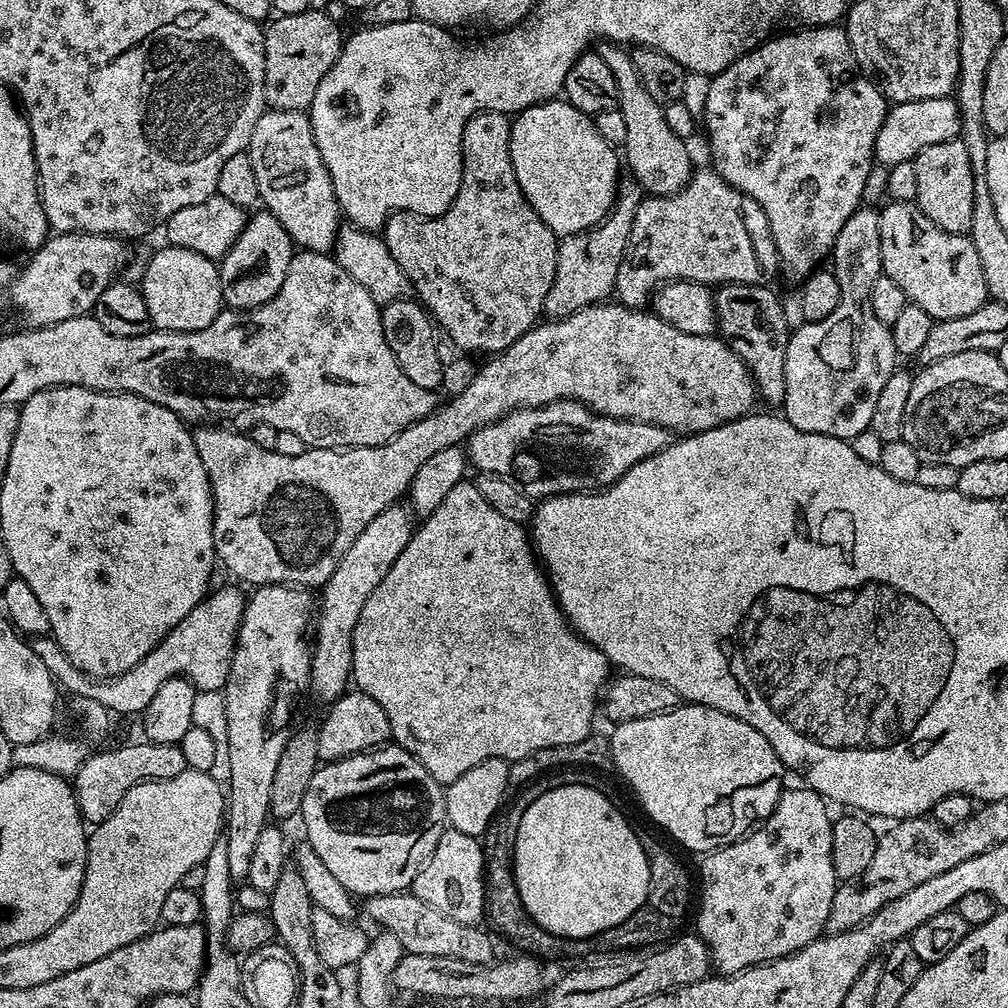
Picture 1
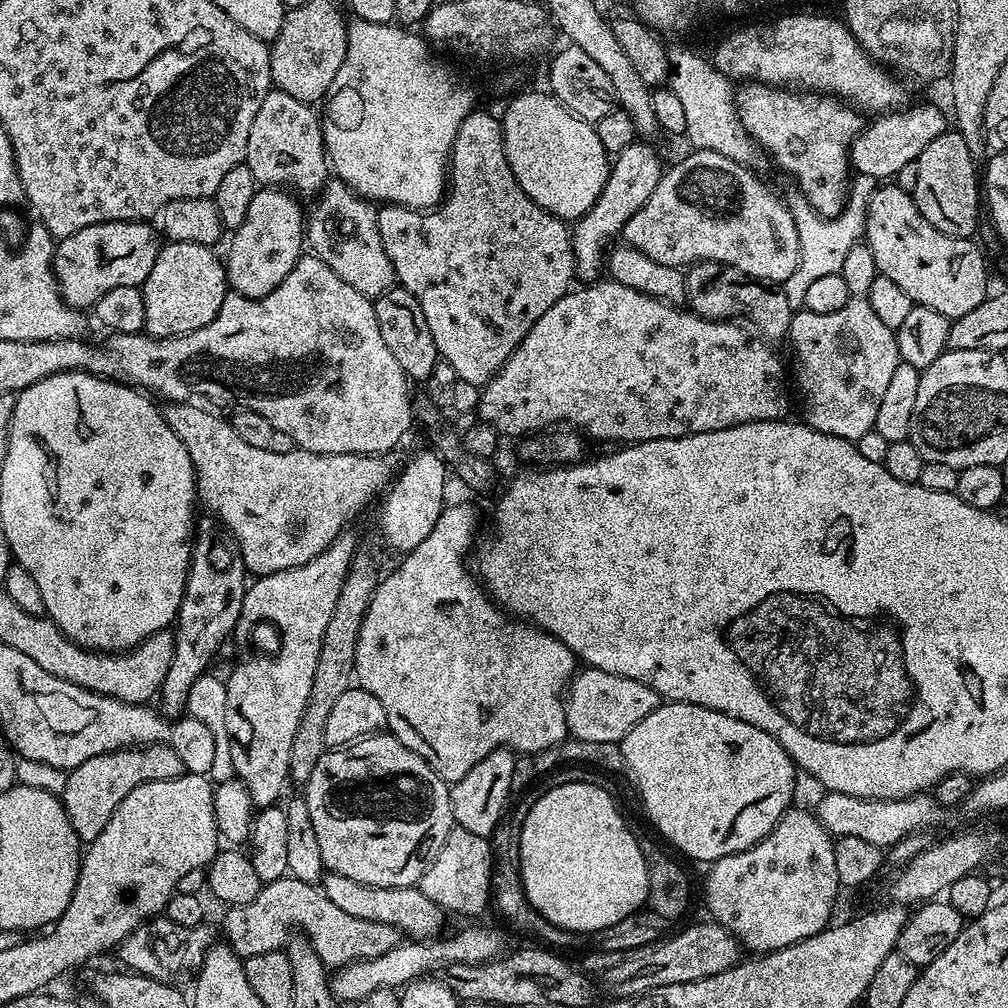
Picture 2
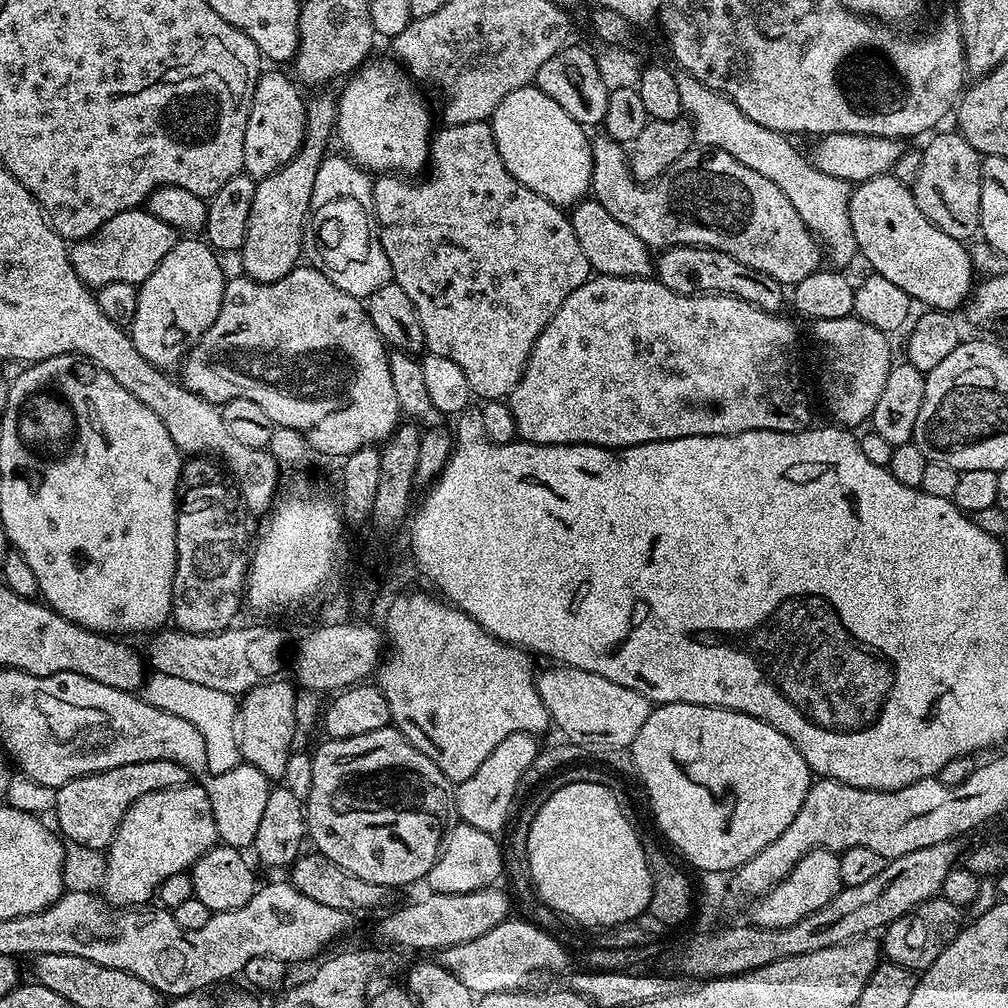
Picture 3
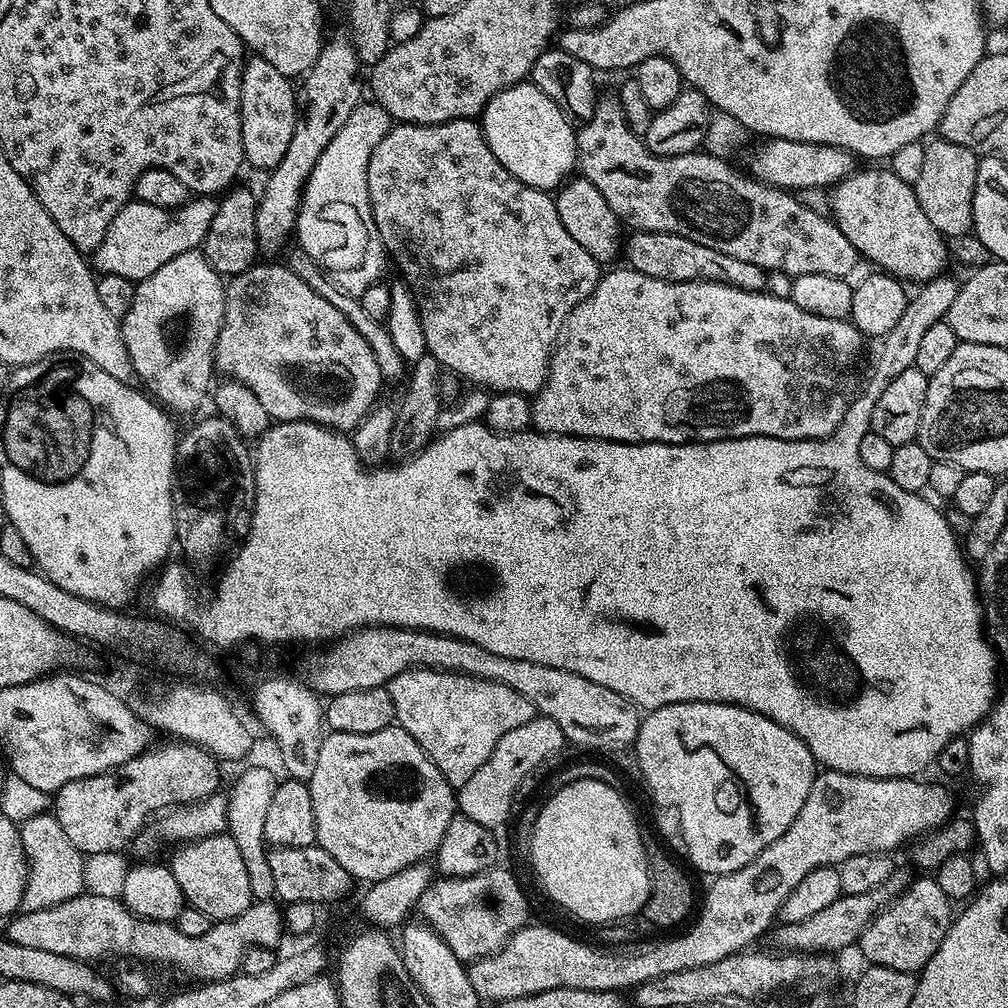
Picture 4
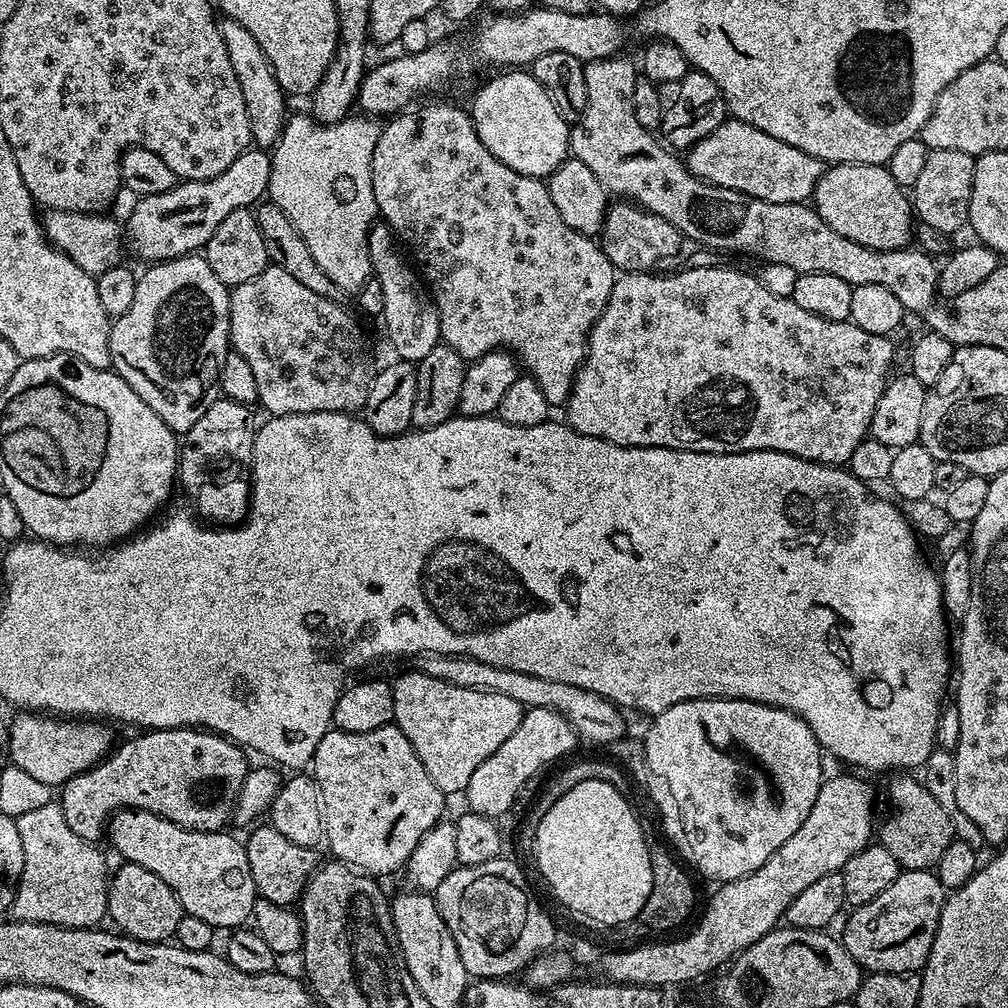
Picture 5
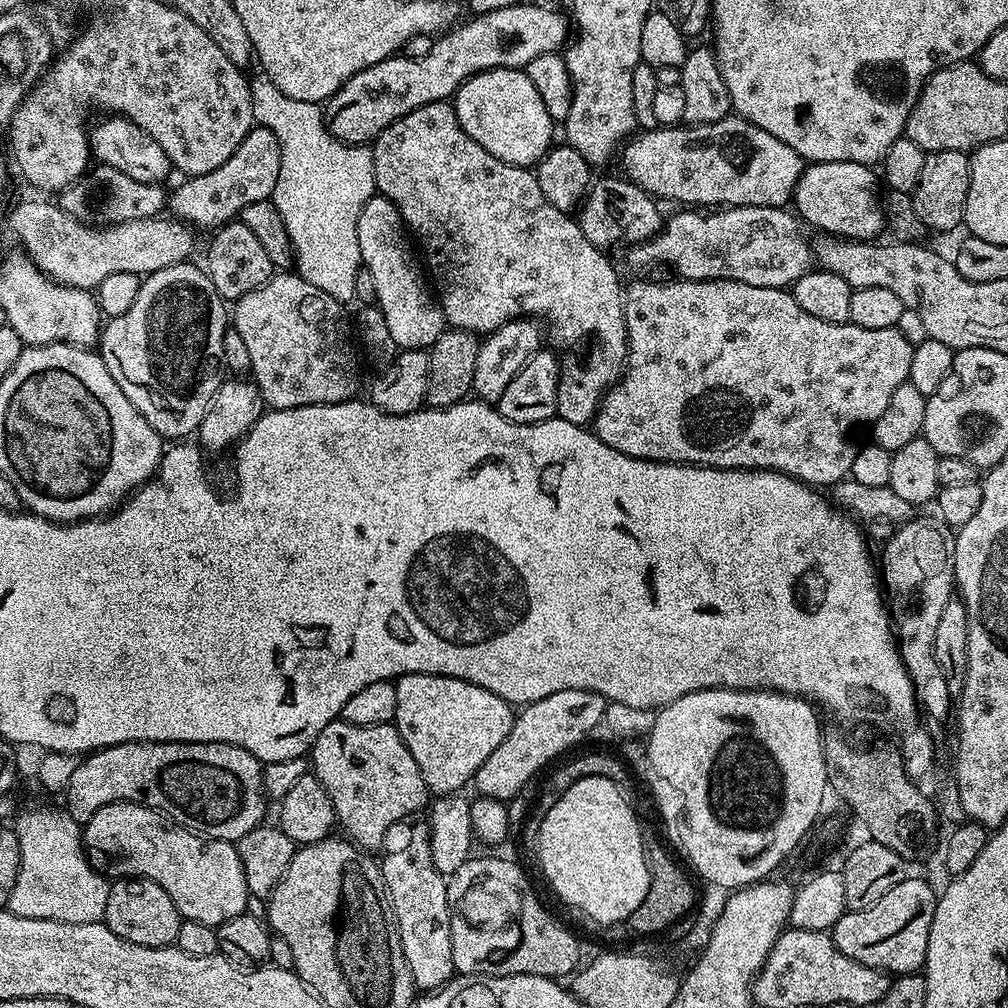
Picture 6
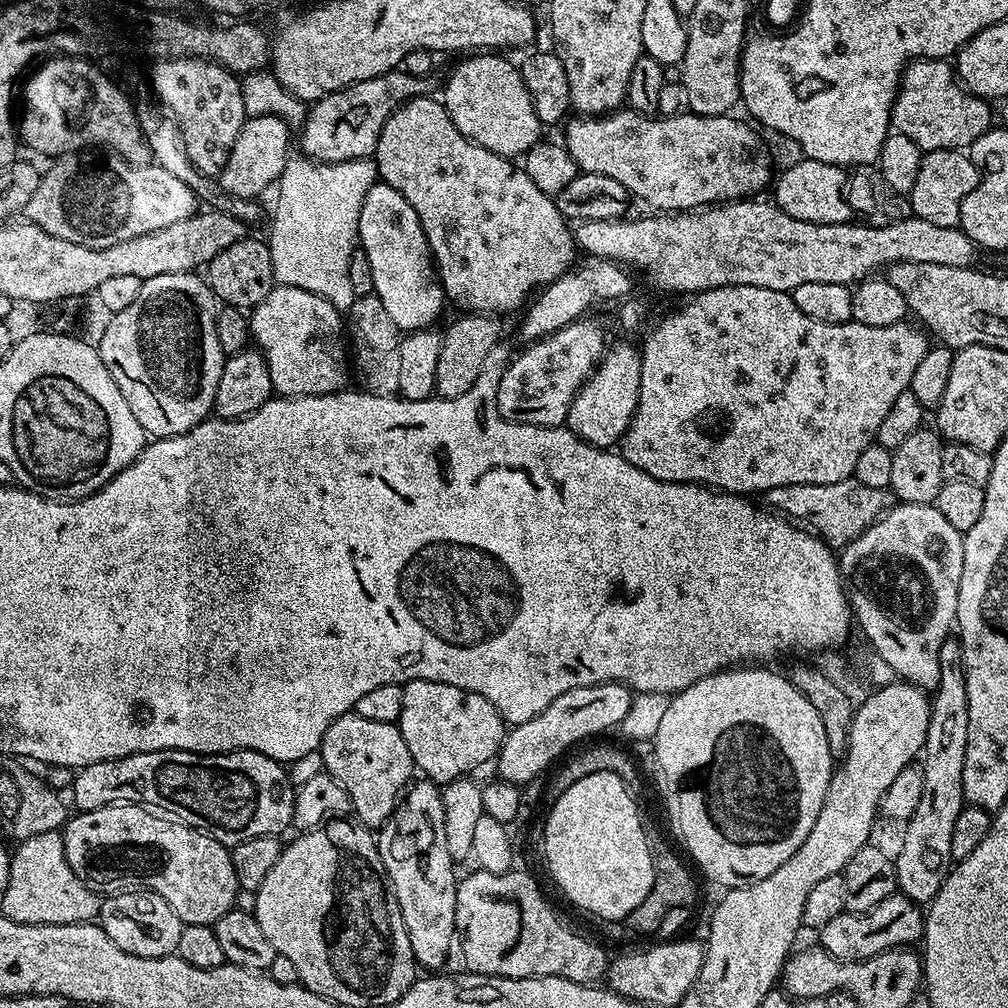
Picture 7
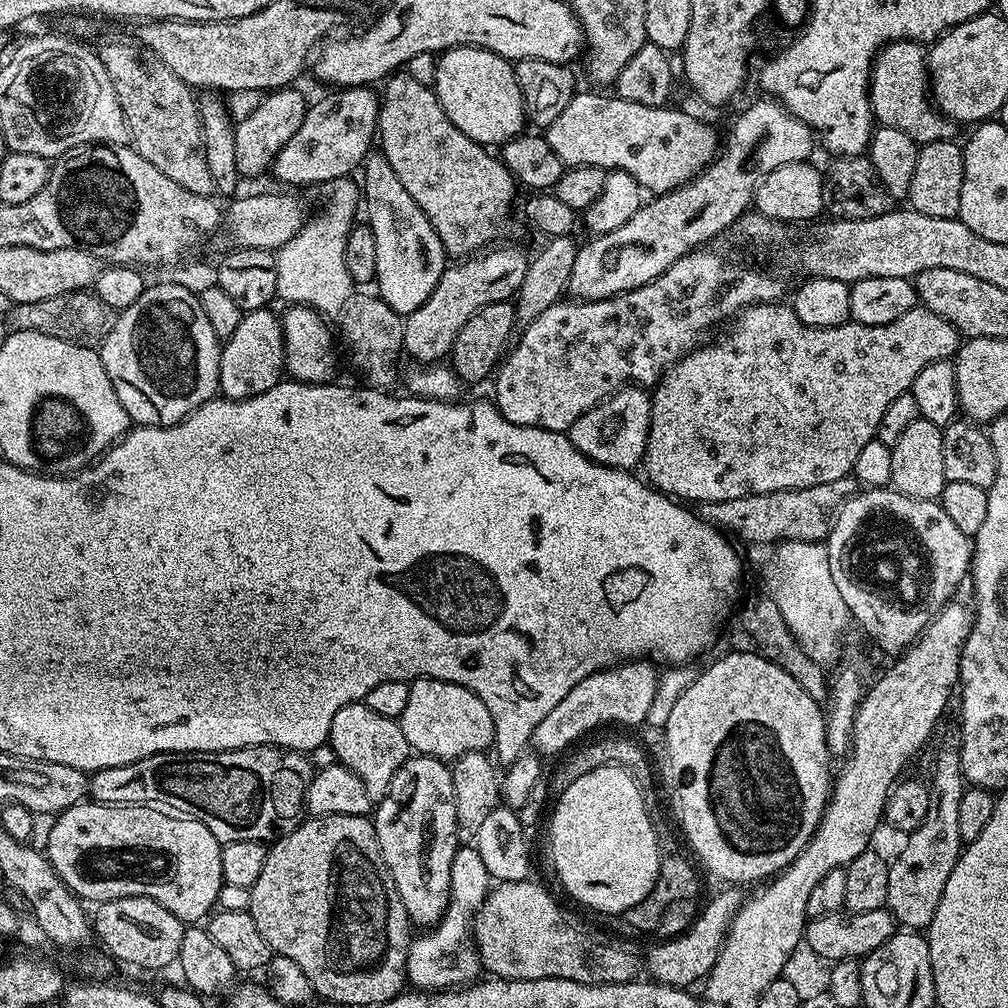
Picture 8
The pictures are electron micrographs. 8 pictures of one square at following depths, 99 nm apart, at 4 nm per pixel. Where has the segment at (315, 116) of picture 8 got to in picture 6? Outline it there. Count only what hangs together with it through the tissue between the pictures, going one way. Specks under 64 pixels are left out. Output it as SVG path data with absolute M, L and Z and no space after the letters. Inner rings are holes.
M517 2L514 6L506 6L493 12L481 12L471 18L473 20L466 21L464 25L461 23L437 35L426 58L410 58L406 54L397 54L350 77L326 102L326 123L332 136L344 144L371 145L376 137L382 134L382 130L386 130L386 126L410 114L410 110L418 110L427 104L438 104L455 97L457 90L471 76L495 68L527 69L528 64L538 58L538 54L560 52L570 40L569 17L564 17L552 8L543 8L540 4Z

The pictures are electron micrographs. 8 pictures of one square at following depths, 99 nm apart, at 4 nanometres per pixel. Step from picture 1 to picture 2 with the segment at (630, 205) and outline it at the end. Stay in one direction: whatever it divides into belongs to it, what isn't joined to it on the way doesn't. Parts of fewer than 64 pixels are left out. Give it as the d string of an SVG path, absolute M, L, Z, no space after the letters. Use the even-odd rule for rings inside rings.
M637 142L626 146L626 150L615 153L608 169L606 186L602 190L598 202L594 202L594 206L590 206L590 210L586 215L581 216L570 228L574 262L576 263L576 276L579 279L584 279L581 281L595 282L601 279L606 268L606 257L614 244L612 239L615 236L617 239L623 233L626 222L630 222L630 218L634 218L634 214L638 214L638 210L642 210L642 206L646 206L657 195L658 189L656 187L660 184L660 176L662 180L665 172L665 165L660 165L660 156L656 153L656 148L652 145L652 142Z

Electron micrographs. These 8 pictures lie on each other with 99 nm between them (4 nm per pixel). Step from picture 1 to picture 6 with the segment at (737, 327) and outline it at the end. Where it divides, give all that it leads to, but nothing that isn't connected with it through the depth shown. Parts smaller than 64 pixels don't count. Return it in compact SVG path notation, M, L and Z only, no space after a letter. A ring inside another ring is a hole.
M617 176L593 179L592 187L588 189L588 195L578 209L578 223L582 234L586 234L592 245L601 250L609 250L615 244L645 244L664 227L665 217L660 216L661 205L652 195L631 180Z

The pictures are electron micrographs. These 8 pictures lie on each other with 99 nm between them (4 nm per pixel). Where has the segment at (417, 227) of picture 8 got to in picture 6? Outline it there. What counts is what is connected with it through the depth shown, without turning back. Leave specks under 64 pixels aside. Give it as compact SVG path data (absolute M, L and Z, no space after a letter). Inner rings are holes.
M373 194L366 206L362 206L362 214L358 214L358 250L361 265L370 270L370 275L374 278L376 304L386 318L387 329L390 330L390 338L395 347L400 350L431 348L446 330L444 309L441 308L439 299L434 298L430 288L428 293L428 288L424 285L425 273L422 271L417 249L406 235L404 219L392 200Z

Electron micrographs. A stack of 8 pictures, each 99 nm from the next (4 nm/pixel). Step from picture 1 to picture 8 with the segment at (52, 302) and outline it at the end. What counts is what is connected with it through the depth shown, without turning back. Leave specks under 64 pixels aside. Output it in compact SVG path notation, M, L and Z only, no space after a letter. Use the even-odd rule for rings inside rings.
M289 86L269 91L261 99L258 110L254 110L254 114L250 114L250 118L241 120L235 125L234 158L236 159L236 169L240 171L241 177L247 178L247 176L260 176L263 172L267 173L276 160L277 154L282 150L282 146L286 146L286 142L290 142L290 138L294 138L298 126L302 126L306 99L304 100L302 93L295 92L296 90L295 87Z

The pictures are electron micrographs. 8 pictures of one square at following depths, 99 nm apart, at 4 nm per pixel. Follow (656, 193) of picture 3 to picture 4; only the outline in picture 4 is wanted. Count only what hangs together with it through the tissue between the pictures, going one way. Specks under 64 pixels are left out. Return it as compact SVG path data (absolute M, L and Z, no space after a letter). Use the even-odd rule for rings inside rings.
M619 100L608 104L608 116L600 116L600 124L591 124L589 120L583 121L583 124L588 127L588 136L584 136L584 144L576 144L579 171L594 182L594 186L598 186L602 198L606 198L621 225L628 227L629 224L629 229L638 232L678 234L682 238L702 242L702 246L722 250L722 254L742 258L742 262L754 262L754 266L762 266L769 273L785 272L788 278L802 274L848 278L855 270L858 254L854 246L850 246L850 238L842 234L835 220L824 212L808 208L803 199L797 198L791 191L772 188L747 175L740 176L739 170L731 168L725 157L714 156L707 150L687 152L681 156L653 156L643 139L630 130Z

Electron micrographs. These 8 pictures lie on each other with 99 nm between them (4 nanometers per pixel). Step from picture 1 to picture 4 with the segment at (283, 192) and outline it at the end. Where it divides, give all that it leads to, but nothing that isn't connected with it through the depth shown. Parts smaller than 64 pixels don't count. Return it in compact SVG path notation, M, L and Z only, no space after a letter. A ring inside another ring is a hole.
M251 55L240 79L240 121L245 163L262 172L276 168L286 154L296 125L295 87L289 77L279 73L261 56Z

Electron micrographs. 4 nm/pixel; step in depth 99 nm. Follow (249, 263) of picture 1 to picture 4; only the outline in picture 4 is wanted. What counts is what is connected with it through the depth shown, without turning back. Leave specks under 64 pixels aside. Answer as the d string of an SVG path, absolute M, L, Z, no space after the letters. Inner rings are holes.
M336 36L327 41L321 48L314 66L305 72L295 89L296 125L293 138L278 162L276 168L267 173L268 181L264 189L259 189L256 201L257 249L265 257L272 258L275 252L285 251L284 243L293 239L296 231L296 219L300 213L300 197L314 170L314 162L322 158L322 150L330 146L334 134L346 126L350 114L362 103L360 91L365 91L366 84L360 81L360 55L356 53L355 43L344 36Z

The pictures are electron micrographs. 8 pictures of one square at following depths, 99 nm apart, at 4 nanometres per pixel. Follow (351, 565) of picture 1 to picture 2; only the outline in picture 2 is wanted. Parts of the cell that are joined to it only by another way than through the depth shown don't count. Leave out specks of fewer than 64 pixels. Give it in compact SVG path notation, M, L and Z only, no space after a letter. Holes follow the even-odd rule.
M434 450L420 452L408 465L395 473L394 479L383 495L384 506L380 510L380 532L384 540L399 554L414 550L434 530L434 522L446 507L444 483L450 480L450 469Z

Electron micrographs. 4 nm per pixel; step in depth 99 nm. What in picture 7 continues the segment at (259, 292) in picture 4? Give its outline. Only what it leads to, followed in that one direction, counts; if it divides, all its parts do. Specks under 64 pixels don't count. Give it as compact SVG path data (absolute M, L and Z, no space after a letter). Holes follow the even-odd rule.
M276 284L270 294L266 294L266 298L262 298L262 302L258 302L258 306L251 309L248 330L255 347L264 356L270 370L272 391L277 397L325 396L343 392L349 387L350 348L346 343L346 320L341 309L326 302L326 298L289 284Z

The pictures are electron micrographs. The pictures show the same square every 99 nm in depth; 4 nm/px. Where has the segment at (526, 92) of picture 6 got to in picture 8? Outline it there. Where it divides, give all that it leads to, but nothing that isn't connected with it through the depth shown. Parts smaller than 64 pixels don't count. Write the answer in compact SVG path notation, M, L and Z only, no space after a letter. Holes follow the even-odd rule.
M449 48L436 62L436 97L446 110L446 118L474 142L485 146L503 146L508 140L521 135L526 128L524 99L518 86L513 61L502 58L485 48Z

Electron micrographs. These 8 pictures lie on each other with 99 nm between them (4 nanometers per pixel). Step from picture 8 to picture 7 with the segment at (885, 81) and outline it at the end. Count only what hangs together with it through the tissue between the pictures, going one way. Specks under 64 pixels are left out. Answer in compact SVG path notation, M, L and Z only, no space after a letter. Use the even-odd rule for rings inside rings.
M913 60L900 78L890 124L895 131L906 134L923 153L951 148L968 150L993 127L994 108L960 83L948 60Z

